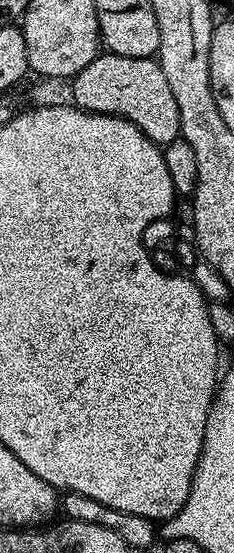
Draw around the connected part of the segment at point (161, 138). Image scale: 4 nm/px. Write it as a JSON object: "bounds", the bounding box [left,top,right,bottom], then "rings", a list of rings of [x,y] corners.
{"bounds":[70,52,181,147],"rings":[[[100,52],[77,76],[70,78],[70,100],[78,108],[91,113],[108,113],[124,117],[133,123],[154,145],[166,147],[180,140],[181,119],[177,115],[177,102],[155,57],[130,57],[116,53]]]}

